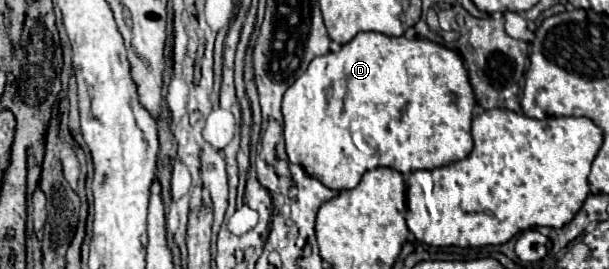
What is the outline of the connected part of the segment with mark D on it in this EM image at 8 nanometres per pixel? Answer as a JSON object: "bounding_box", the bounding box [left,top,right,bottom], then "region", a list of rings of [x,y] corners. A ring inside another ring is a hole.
{"bounding_box":[283,32,476,190],"region":[[[359,32],[351,42],[343,44],[339,52],[329,52],[325,56],[317,56],[307,72],[295,80],[295,84],[289,86],[289,90],[283,96],[283,118],[285,118],[285,144],[287,144],[287,156],[289,162],[301,164],[307,172],[321,180],[327,188],[331,190],[349,190],[355,188],[361,182],[361,176],[367,170],[373,170],[377,166],[387,166],[393,168],[401,174],[409,174],[415,170],[431,170],[437,166],[445,166],[457,160],[463,160],[471,150],[473,150],[473,138],[471,138],[471,118],[473,118],[473,106],[476,105],[475,96],[473,96],[473,87],[467,76],[467,70],[459,58],[457,52],[443,48],[439,44],[433,44],[429,40],[407,40],[407,38],[391,38],[383,36],[379,32]]]}

